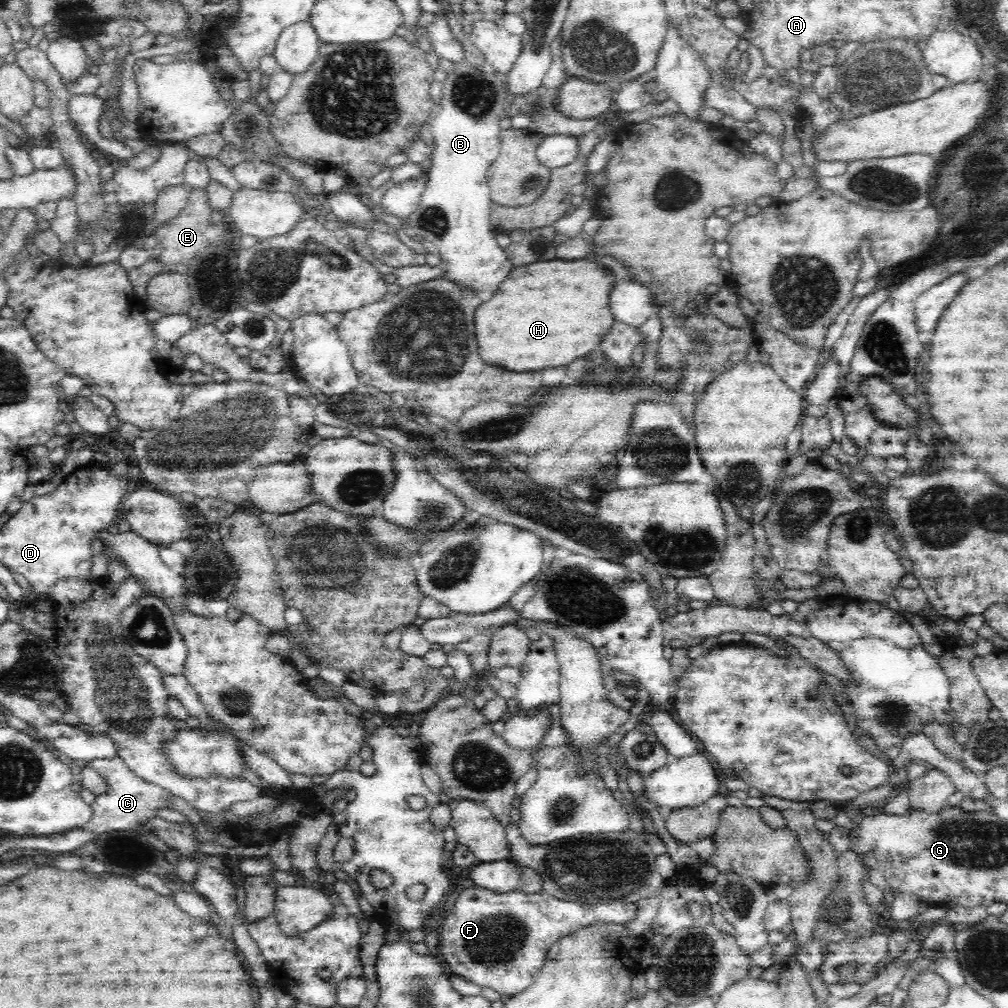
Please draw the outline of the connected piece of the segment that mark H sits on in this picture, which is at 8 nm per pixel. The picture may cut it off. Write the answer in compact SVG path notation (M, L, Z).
M593 257L582 260L556 258L516 268L504 280L494 300L484 302L476 312L474 324L482 358L488 364L500 364L514 372L530 372L564 366L590 354L590 350L594 350L611 332L610 328L615 322L609 305L617 282L615 274Z

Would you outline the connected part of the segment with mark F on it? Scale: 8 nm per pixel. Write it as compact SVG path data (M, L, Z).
M472 886L465 888L456 904L448 913L449 920L438 932L438 955L448 971L482 988L491 988L504 999L517 995L533 983L542 968L550 947L564 936L574 934L592 924L624 924L633 919L636 904L613 901L602 904L578 904L558 900L544 893L512 892L496 893L486 888Z

